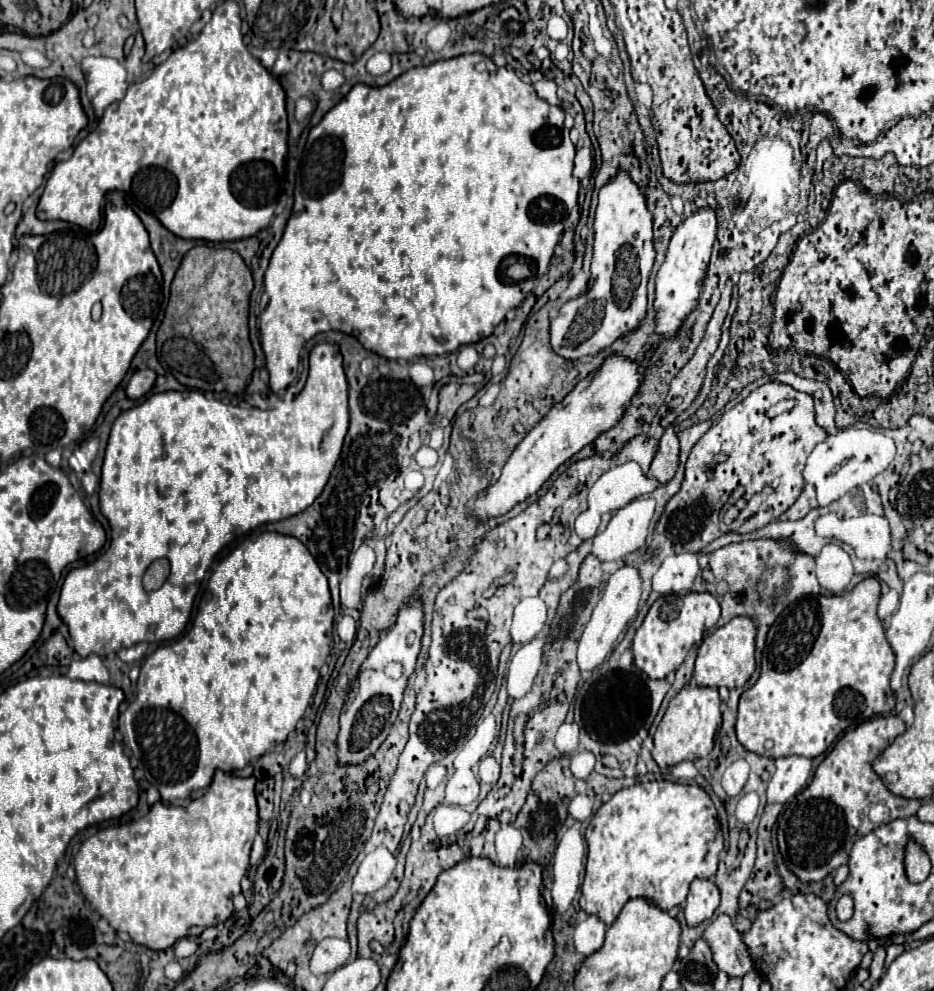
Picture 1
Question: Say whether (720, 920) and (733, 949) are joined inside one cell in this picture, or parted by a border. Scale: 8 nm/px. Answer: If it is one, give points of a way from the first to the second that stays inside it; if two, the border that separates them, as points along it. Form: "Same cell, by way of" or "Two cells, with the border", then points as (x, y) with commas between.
Same cell, by way of (732, 937)

